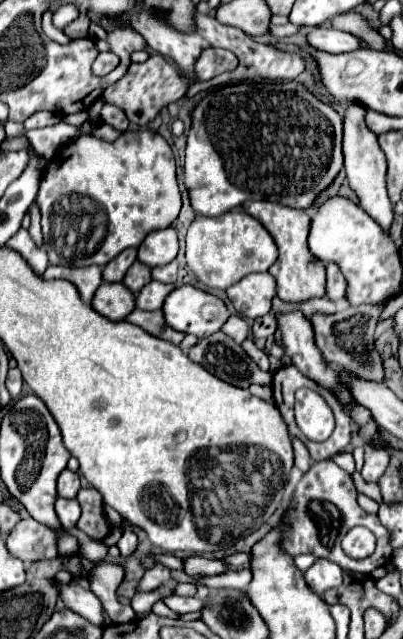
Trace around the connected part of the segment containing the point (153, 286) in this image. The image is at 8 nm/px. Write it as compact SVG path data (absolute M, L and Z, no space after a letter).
M149 281L137 295L135 295L135 307L143 309L143 311L155 311L161 309L161 303L165 301L165 297L169 295L169 291L175 285L163 285L157 281Z

